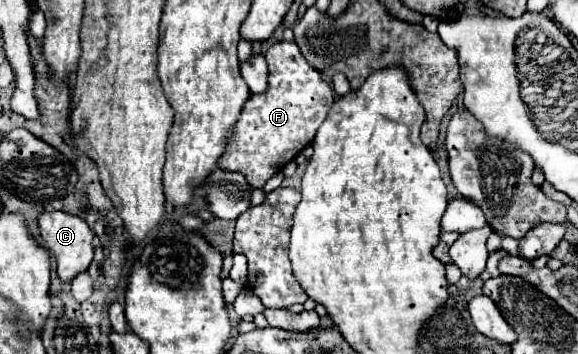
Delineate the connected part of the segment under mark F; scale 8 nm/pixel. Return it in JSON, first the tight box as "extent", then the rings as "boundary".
{"extent":[217,42,335,188],"boundary":[[[277,42],[269,46],[265,60],[269,66],[269,88],[265,94],[253,94],[245,102],[241,120],[237,120],[227,150],[217,162],[221,170],[245,174],[253,188],[265,186],[273,174],[313,142],[313,136],[335,98],[331,86],[309,66],[295,42]]]}

